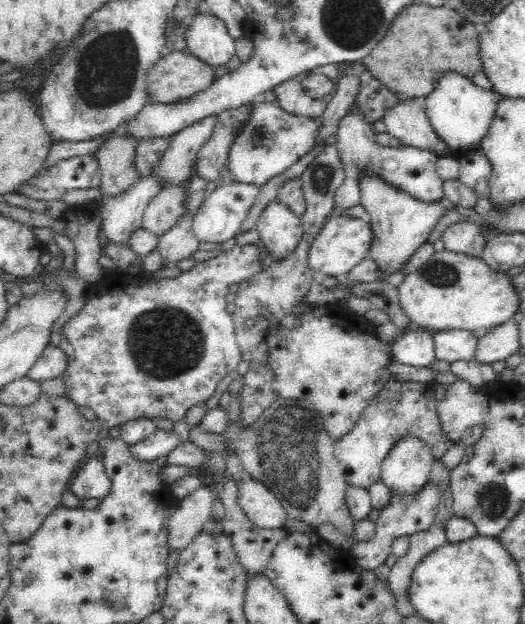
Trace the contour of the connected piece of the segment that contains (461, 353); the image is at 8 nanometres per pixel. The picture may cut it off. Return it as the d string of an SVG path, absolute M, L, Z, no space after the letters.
M437 331L433 334L435 359L447 361L473 360L478 338L473 331Z

